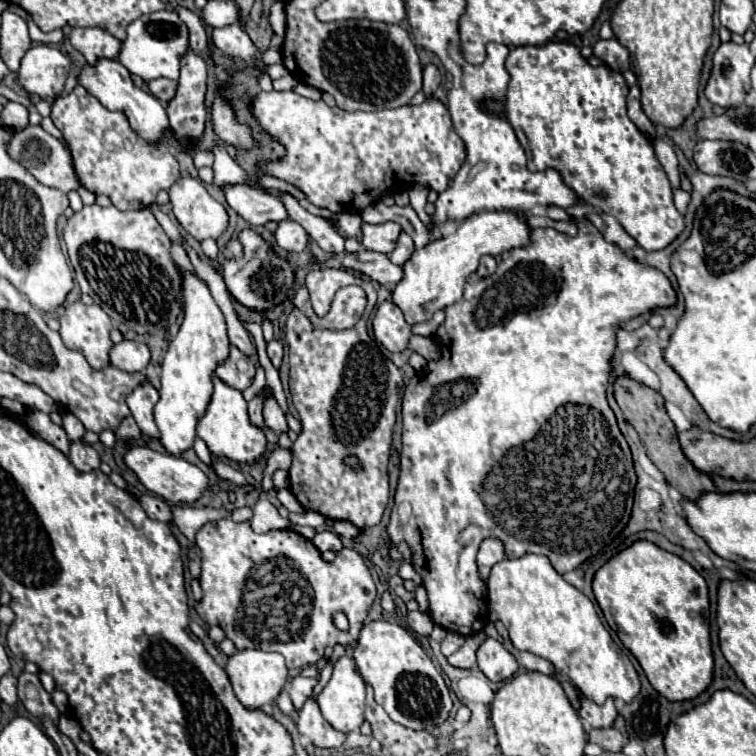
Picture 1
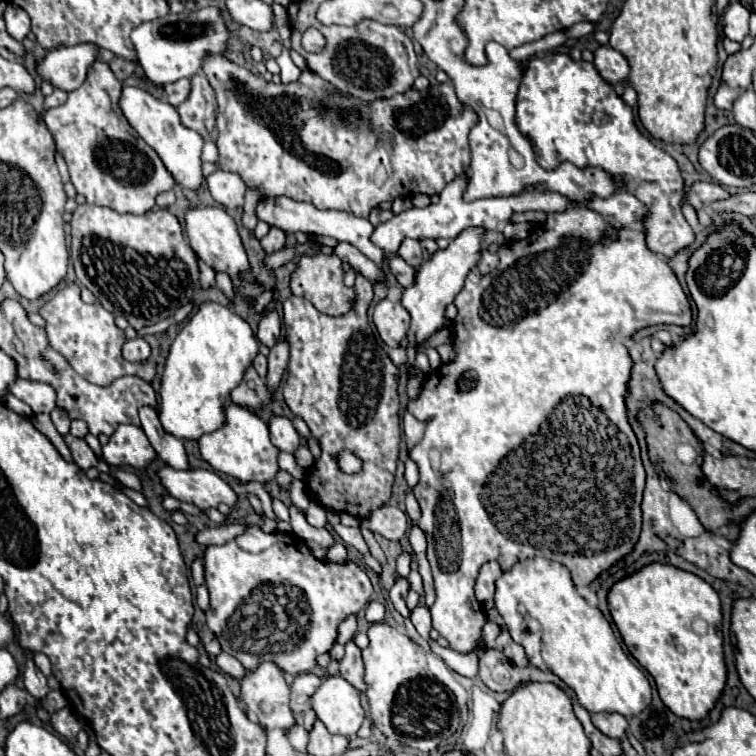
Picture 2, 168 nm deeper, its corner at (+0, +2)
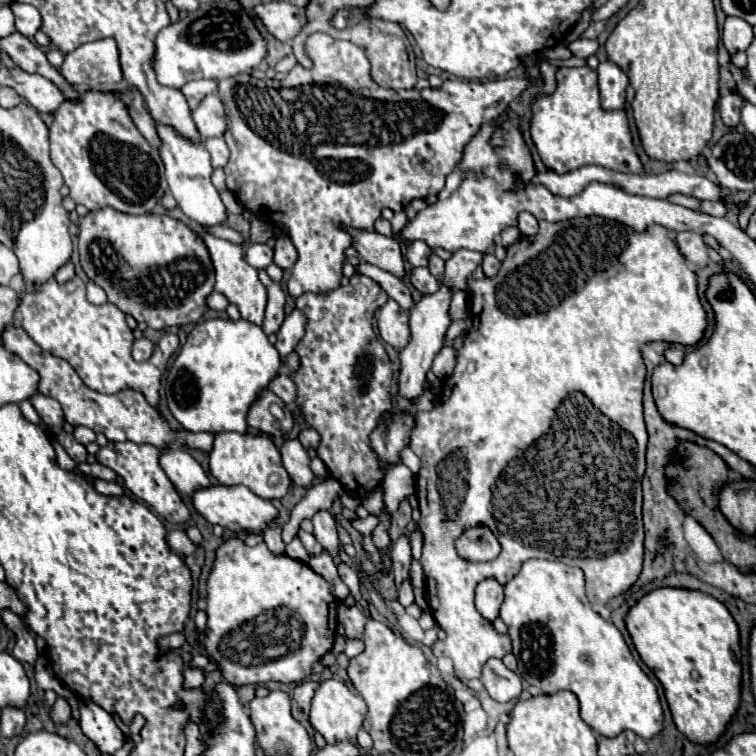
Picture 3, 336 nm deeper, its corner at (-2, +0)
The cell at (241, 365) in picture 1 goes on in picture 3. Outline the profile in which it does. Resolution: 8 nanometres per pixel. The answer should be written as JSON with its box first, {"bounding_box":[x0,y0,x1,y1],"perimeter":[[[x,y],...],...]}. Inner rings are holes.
{"bounding_box":[248,391,294,437],"perimeter":[[[264,391],[260,395],[260,399],[252,405],[250,413],[248,413],[248,425],[252,429],[256,429],[258,433],[264,433],[268,437],[282,437],[284,433],[288,433],[294,425],[292,421],[292,413],[288,411],[288,407],[272,393],[272,391]],[[270,405],[280,405],[286,413],[286,417],[282,421],[278,421],[272,413],[270,413]]]}

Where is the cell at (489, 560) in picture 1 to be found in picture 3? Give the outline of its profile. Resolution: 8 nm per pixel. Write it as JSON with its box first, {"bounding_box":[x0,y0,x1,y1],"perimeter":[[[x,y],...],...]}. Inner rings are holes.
{"bounding_box":[476,579,504,621],"perimeter":[[[486,579],[476,587],[476,609],[488,621],[494,621],[498,617],[502,601],[504,601],[504,587],[496,579]]]}

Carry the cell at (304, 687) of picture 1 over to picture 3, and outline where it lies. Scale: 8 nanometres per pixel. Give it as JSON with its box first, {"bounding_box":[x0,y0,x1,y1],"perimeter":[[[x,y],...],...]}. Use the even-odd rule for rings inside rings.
{"bounding_box":[292,681,318,723],"perimeter":[[[304,681],[304,683],[296,685],[296,689],[292,691],[292,717],[296,721],[300,721],[300,723],[308,721],[310,701],[312,701],[312,695],[314,695],[316,687],[318,687],[318,683]]]}

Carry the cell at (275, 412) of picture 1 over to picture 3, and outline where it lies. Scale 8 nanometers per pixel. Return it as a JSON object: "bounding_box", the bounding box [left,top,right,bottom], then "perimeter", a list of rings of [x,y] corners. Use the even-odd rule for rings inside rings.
{"bounding_box":[280,439,314,489],"perimeter":[[[298,439],[286,441],[280,447],[280,453],[282,453],[282,463],[284,463],[292,483],[308,489],[314,481],[314,473],[310,469],[310,457],[308,457],[306,449],[302,447],[302,443]]]}

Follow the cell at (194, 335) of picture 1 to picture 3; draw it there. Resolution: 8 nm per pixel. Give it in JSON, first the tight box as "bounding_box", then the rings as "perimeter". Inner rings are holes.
{"bounding_box":[166,319,282,433],"perimeter":[[[208,319],[208,321],[198,323],[190,331],[178,357],[174,359],[174,363],[168,371],[168,377],[166,377],[166,401],[168,401],[172,415],[182,423],[182,427],[186,431],[192,431],[192,433],[200,433],[200,431],[246,433],[248,431],[248,423],[246,423],[248,409],[258,399],[258,395],[264,389],[268,389],[270,381],[280,373],[280,367],[282,367],[280,353],[268,341],[262,327],[252,325],[244,319],[240,319],[236,323],[232,323],[230,319]]]}

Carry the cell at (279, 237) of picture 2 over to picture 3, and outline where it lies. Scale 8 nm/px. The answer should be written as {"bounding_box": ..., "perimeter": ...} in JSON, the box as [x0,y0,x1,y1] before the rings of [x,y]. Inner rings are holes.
{"bounding_box":[244,245,274,271],"perimeter":[[[248,245],[244,251],[244,259],[248,261],[248,265],[252,265],[258,271],[266,269],[272,263],[272,255],[274,251],[268,245]]]}

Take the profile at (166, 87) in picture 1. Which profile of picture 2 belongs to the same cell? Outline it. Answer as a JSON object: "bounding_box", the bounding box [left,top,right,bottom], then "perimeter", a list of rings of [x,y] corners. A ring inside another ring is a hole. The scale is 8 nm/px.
{"bounding_box":[164,79,190,107],"perimeter":[[[178,79],[174,83],[164,85],[164,93],[166,93],[168,103],[178,107],[188,97],[188,93],[190,93],[190,79]]]}

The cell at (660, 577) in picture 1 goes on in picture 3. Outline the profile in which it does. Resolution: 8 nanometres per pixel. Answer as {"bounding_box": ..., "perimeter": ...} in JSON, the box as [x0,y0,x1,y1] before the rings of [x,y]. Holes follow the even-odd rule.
{"bounding_box":[626,589,742,745],"perimeter":[[[656,589],[644,595],[628,611],[626,627],[630,631],[638,655],[662,683],[674,723],[680,729],[680,733],[684,733],[688,741],[698,745],[716,743],[740,707],[740,683],[742,683],[742,667],[738,663],[740,633],[728,609],[714,597],[700,591]]]}

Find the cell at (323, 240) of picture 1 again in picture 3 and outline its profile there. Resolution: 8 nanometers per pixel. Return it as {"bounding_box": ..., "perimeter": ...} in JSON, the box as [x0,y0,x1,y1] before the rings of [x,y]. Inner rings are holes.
{"bounding_box":[356,263,414,309],"perimeter":[[[360,263],[356,269],[358,269],[358,273],[374,279],[388,293],[388,297],[392,297],[402,309],[410,309],[414,305],[410,289],[398,277],[394,277],[392,273],[380,269],[376,265],[370,265],[370,263]]]}

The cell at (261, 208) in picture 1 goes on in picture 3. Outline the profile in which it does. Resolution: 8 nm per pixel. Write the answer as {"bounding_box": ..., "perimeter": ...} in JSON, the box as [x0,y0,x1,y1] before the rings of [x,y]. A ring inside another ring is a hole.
{"bounding_box":[352,229,406,279],"perimeter":[[[352,229],[352,235],[354,235],[354,249],[360,253],[362,261],[368,261],[396,275],[398,279],[404,279],[406,267],[404,267],[398,239],[380,235],[376,231],[368,233],[368,231],[356,231],[356,229]]]}

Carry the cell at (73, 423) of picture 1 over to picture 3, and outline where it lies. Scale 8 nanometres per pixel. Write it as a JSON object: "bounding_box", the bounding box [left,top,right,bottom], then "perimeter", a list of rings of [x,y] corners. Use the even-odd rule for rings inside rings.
{"bounding_box":[74,427,96,445],"perimeter":[[[76,427],[74,437],[76,437],[76,441],[80,441],[82,445],[88,445],[88,443],[96,441],[96,433],[94,433],[92,429],[88,429],[88,427]]]}

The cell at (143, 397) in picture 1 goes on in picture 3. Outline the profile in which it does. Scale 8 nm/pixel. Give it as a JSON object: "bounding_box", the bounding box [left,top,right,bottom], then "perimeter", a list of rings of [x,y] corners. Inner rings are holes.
{"bounding_box":[160,447,210,497],"perimeter":[[[166,447],[160,457],[160,465],[168,479],[184,497],[190,497],[192,493],[196,493],[196,489],[204,489],[210,485],[200,463],[184,449]]]}

